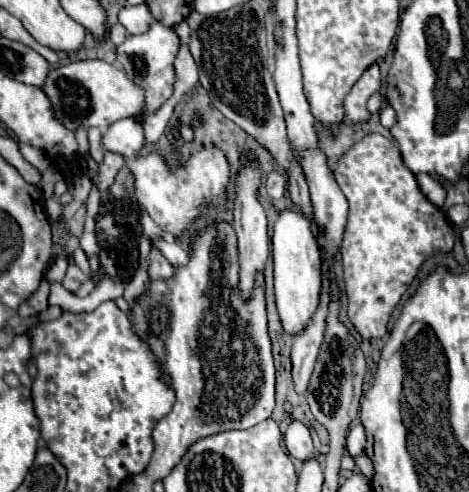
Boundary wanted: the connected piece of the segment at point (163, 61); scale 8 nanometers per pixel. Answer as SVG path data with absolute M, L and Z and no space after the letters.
M156 22L148 32L138 36L128 36L124 44L118 46L118 62L128 74L130 80L138 82L146 90L146 108L144 114L154 114L170 96L172 96L172 84L174 84L174 58L178 54L180 40L172 28L164 28L160 22Z

